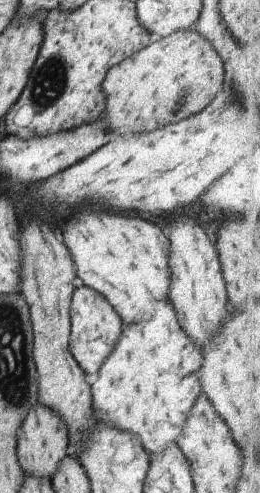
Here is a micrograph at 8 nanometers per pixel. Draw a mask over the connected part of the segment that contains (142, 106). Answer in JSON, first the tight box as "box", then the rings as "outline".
{"box":[102,29,226,135],"outline":[[[186,29],[153,39],[148,47],[132,53],[106,73],[102,83],[102,91],[106,95],[106,109],[103,112],[106,127],[117,135],[127,133],[136,135],[156,131],[197,115],[208,107],[208,103],[212,103],[218,91],[223,89],[223,83],[226,81],[225,69],[226,64],[216,53],[215,48],[197,30]]]}

